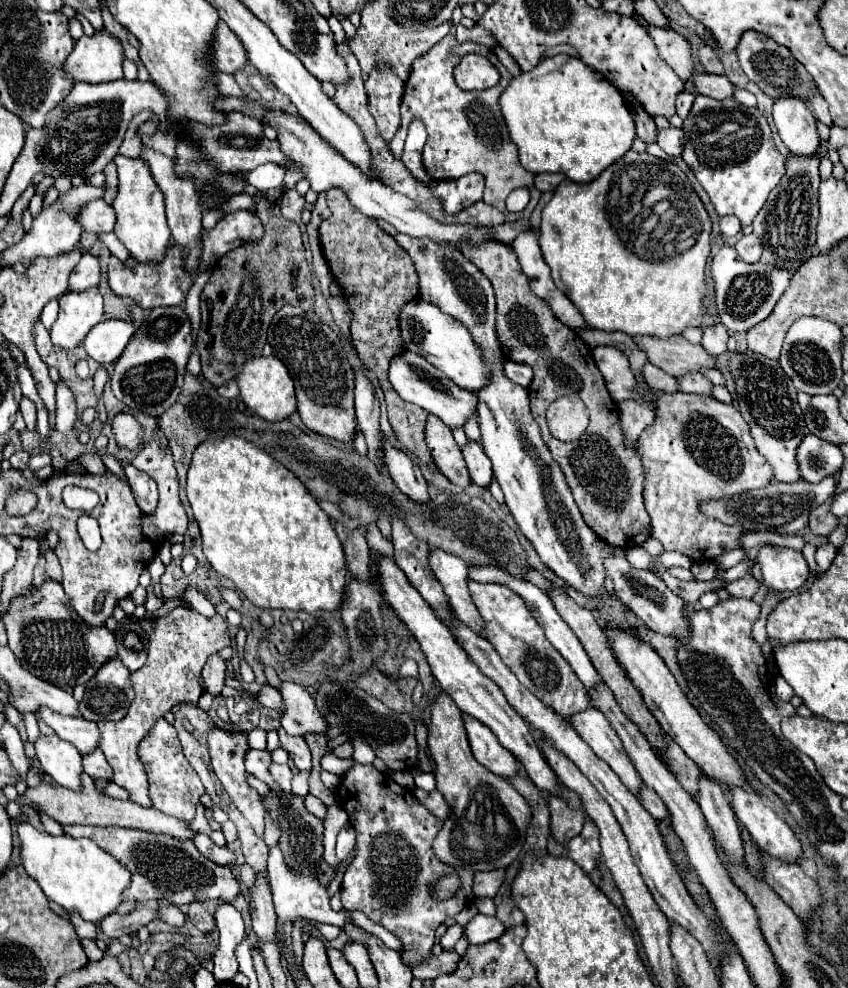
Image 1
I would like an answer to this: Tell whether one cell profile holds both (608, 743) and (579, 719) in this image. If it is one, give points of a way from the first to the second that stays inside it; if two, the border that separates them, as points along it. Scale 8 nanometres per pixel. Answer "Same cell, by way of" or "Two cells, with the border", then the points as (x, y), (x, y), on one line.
Same cell, by way of (585, 730)

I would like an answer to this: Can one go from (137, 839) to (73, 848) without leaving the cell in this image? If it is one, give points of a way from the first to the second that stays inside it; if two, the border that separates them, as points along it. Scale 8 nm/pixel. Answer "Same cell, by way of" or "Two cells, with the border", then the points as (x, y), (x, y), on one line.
Two cells, with the border (63, 833), (79, 839), (89, 838), (93, 840), (102, 850), (111, 854), (122, 863), (122, 866), (125, 866), (130, 871), (130, 880)

